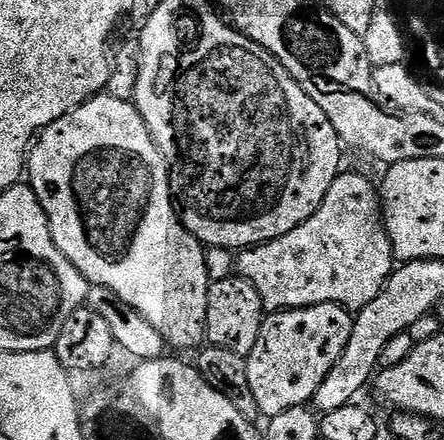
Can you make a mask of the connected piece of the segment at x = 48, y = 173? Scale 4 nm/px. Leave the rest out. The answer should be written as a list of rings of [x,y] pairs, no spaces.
[[[109,95],[93,96],[69,115],[59,118],[51,126],[41,129],[27,156],[27,183],[39,198],[39,202],[47,214],[47,222],[51,226],[51,238],[55,242],[55,246],[59,246],[59,250],[63,250],[63,254],[69,259],[71,266],[75,266],[75,270],[79,270],[79,274],[83,274],[83,278],[89,281],[90,285],[107,286],[107,290],[111,290],[111,294],[115,294],[118,300],[127,302],[127,306],[139,310],[139,314],[143,314],[143,318],[147,318],[147,322],[151,322],[151,326],[155,326],[155,330],[159,330],[159,334],[163,336],[170,349],[193,347],[196,349],[205,340],[207,294],[211,283],[207,274],[205,248],[201,241],[194,238],[181,223],[177,205],[169,189],[169,168],[165,164],[163,154],[159,154],[159,150],[147,130],[147,122],[143,122],[137,105],[128,99],[125,99],[126,101],[120,100],[117,96]]]

